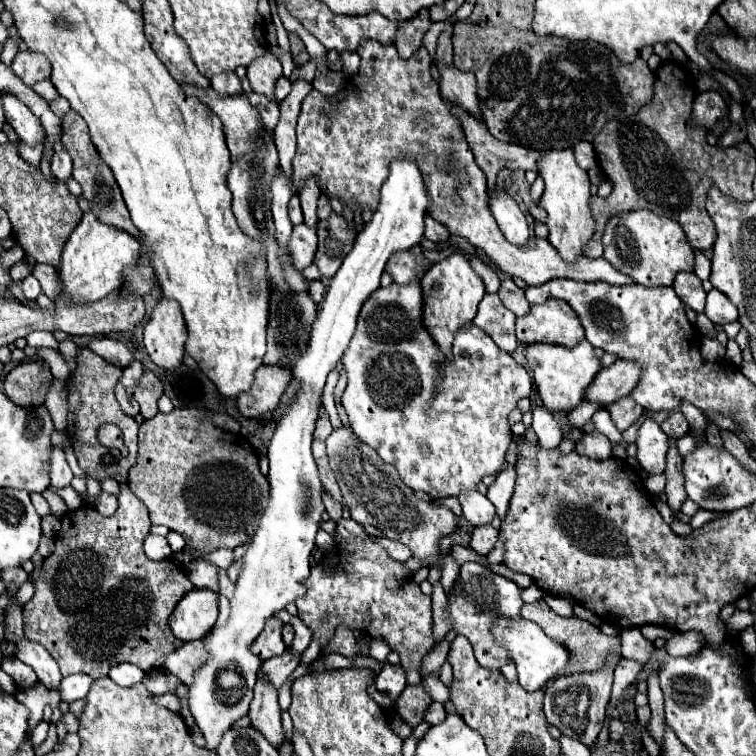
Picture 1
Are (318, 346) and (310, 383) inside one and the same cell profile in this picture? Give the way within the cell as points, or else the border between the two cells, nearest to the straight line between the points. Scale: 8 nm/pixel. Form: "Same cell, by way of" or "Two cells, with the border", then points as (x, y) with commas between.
Same cell, by way of (312, 365)

